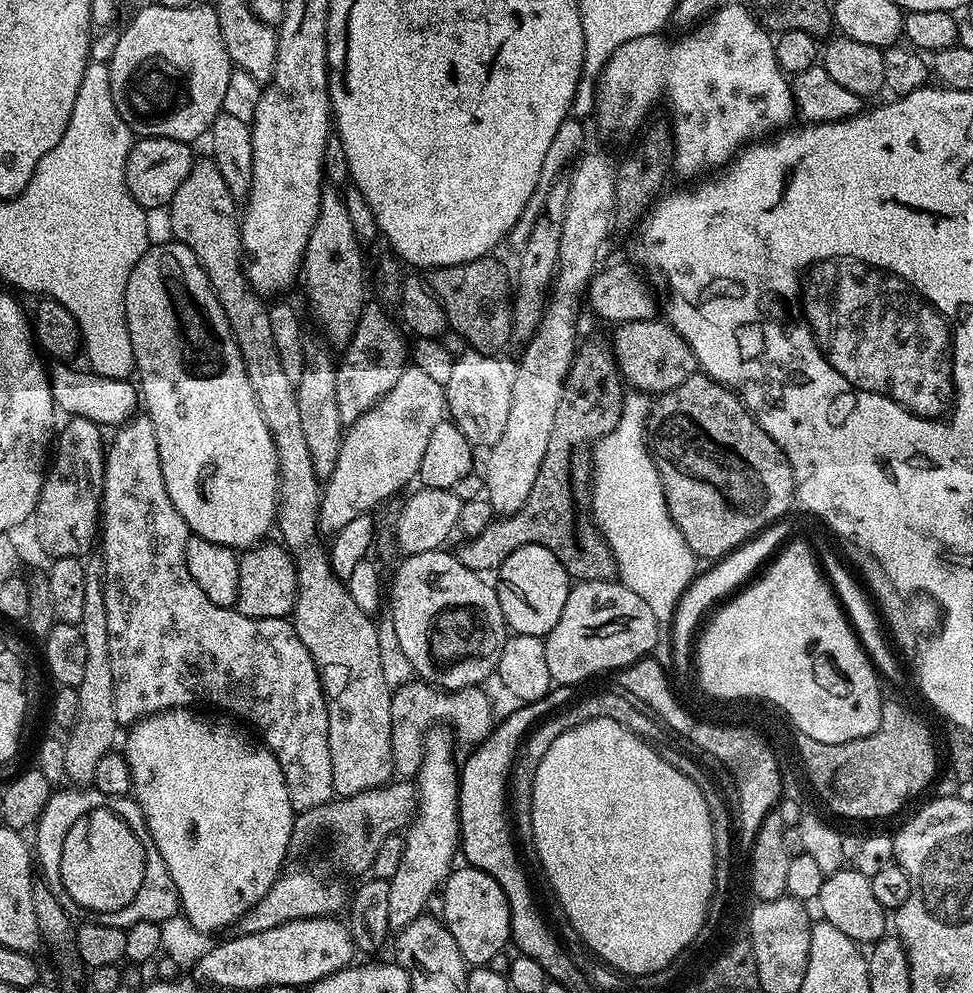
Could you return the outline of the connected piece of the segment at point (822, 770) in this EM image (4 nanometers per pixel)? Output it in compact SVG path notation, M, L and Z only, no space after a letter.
M900 704L880 705L880 725L874 734L866 738L854 738L841 744L823 744L817 740L806 742L808 761L802 764L808 772L812 788L824 799L825 809L829 813L835 809L853 816L866 816L872 822L878 822L883 816L892 816L907 800L912 800L936 776L936 748L932 745L932 736L920 720L915 720Z

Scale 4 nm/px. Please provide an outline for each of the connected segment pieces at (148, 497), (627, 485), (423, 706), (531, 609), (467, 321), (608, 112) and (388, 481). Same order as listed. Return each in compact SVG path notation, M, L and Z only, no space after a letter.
M137 414L128 420L125 424L119 425L115 429L116 441L109 443L106 448L106 459L104 461L104 499L102 501L102 544L104 540L104 549L102 555L104 557L104 597L106 598L106 630L110 630L110 670L114 670L114 714L116 715L117 725L131 726L138 720L143 720L145 716L153 716L156 712L165 712L171 708L192 708L200 706L196 704L213 704L216 708L225 708L228 712L233 712L236 716L241 716L248 724L253 724L260 731L259 739L267 748L274 754L274 758L278 758L278 766L282 770L282 778L286 778L286 790L290 794L290 802L292 803L293 813L299 814L306 810L314 810L314 806L322 806L333 799L334 793L332 790L332 767L330 766L330 738L328 737L328 711L326 710L326 702L324 701L324 689L320 687L320 675L314 666L314 662L310 658L310 654L306 650L306 646L302 646L302 638L298 638L296 627L288 618L250 618L243 616L241 612L236 611L235 607L223 608L222 606L214 606L214 602L210 602L210 598L206 598L206 594L202 594L202 590L198 586L198 582L194 582L194 578L190 578L190 570L186 566L186 546L190 539L190 533L186 522L182 518L182 514L178 514L178 510L174 506L174 502L170 502L170 494L166 494L166 482L162 478L162 462L158 454L158 438L154 438L154 422L150 422L150 418L146 414Z
M629 391L624 397L618 426L614 426L610 434L596 441L592 450L593 469L590 473L590 515L616 559L619 583L632 588L634 594L638 594L638 598L642 598L642 602L650 606L657 624L668 626L676 613L676 604L698 575L698 558L690 550L690 546L686 546L686 538L682 538L678 526L673 524L668 513L660 475L646 439L649 411L649 397L643 392Z
M412 678L407 684L396 688L390 702L390 750L393 773L400 778L415 777L424 757L424 738L437 726L447 725L459 743L460 740L468 744L467 746L482 743L494 727L492 700L483 692L484 690L480 686L461 688L459 692L437 690L419 678Z
M522 546L506 558L498 569L500 581L495 581L494 587L504 615L505 625L515 635L530 634L541 638L548 635L550 630L562 618L562 606L566 606L570 577L568 571L542 546Z
M491 255L465 264L431 269L426 283L444 308L448 328L456 331L474 351L500 354L512 340L513 285L507 272Z
M727 4L717 8L687 34L680 34L677 40L667 40L664 34L657 34L634 38L618 46L598 77L594 119L612 132L638 127L640 119L663 96L668 99L672 107L674 172L680 176L703 177L704 156L712 156L712 60L724 60L724 160L728 165L745 146L787 129L793 123L792 116L797 115L789 77L778 64L776 45L768 29L763 28L749 9L747 12L740 4Z
M405 366L386 395L362 418L347 425L338 462L334 462L334 470L322 488L319 531L335 534L346 522L369 515L371 508L378 507L399 488L407 489L407 484L420 475L422 454L426 454L426 442L430 442L434 426L445 416L445 385L433 382L422 370Z

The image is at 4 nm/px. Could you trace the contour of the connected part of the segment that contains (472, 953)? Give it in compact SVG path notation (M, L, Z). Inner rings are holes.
M460 866L443 881L442 896L444 892L444 916L442 923L450 930L458 950L464 955L465 961L472 966L488 966L493 963L492 959L503 950L509 947L512 931L510 930L510 914L508 913L508 903L494 878L477 868Z

